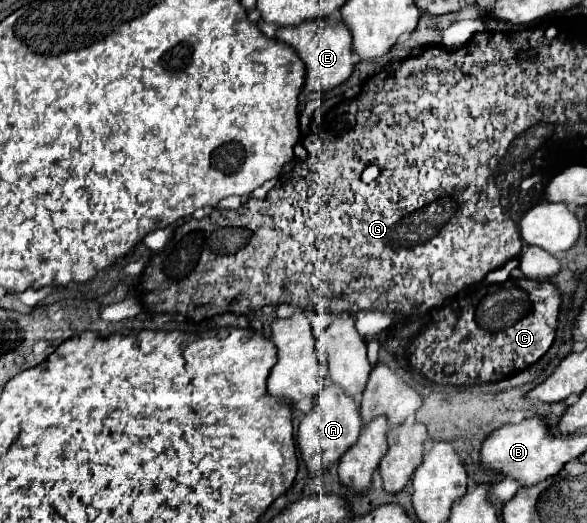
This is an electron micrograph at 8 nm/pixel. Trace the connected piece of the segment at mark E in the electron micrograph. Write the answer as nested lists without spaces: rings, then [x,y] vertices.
[[[316,18],[300,22],[298,26],[282,26],[276,32],[276,38],[290,44],[300,58],[306,62],[306,88],[308,90],[330,90],[346,82],[354,70],[352,62],[352,34],[342,18]]]

